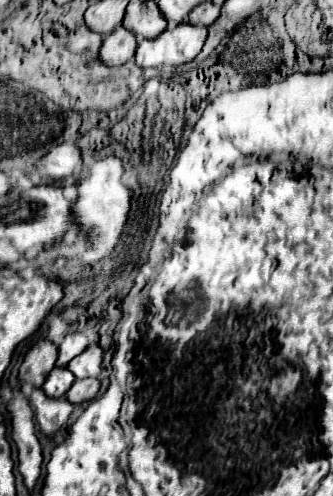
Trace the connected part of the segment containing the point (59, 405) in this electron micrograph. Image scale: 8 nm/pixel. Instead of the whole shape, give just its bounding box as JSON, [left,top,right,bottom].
[30,388,74,438]

